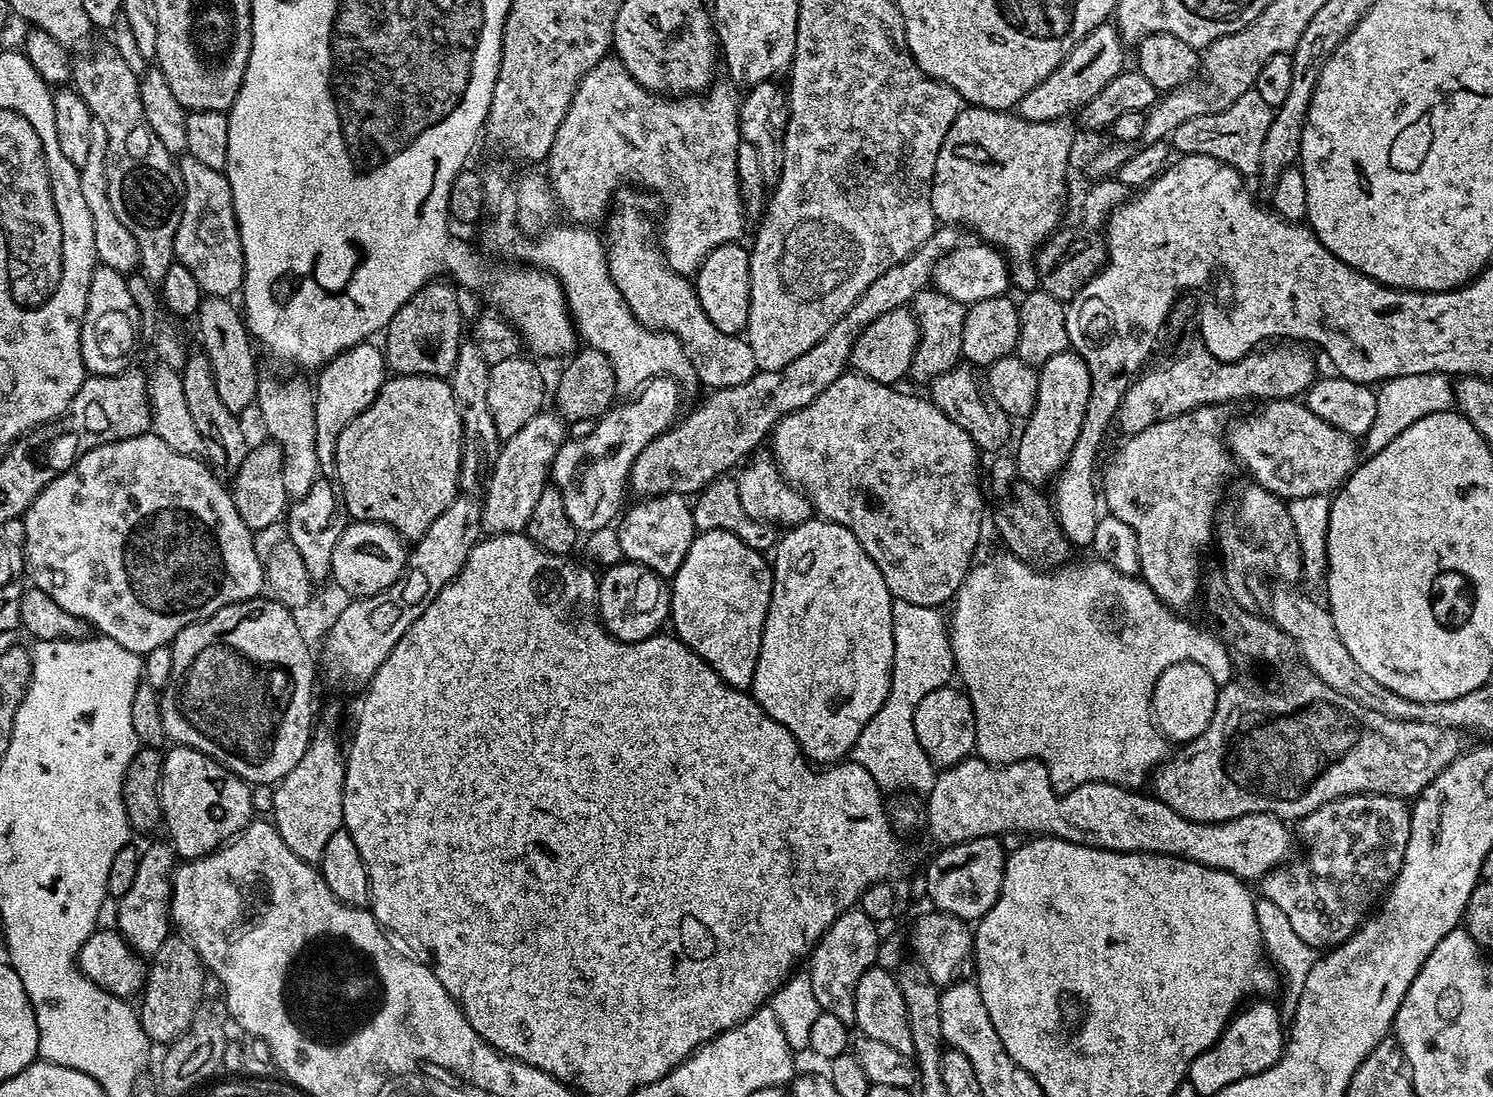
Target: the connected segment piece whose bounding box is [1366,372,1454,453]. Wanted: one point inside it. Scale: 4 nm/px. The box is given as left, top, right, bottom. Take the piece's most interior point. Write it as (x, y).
(1400, 402)

